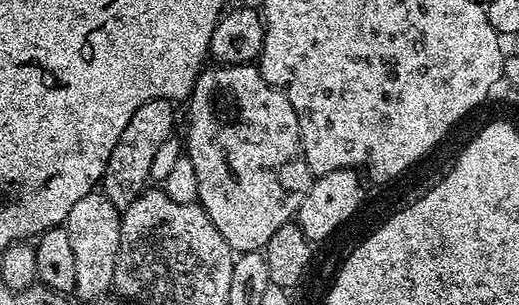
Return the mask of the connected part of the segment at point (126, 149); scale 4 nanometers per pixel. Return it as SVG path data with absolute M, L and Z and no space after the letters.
M158 97L145 101L133 117L129 117L129 125L125 125L125 133L117 137L117 145L113 145L113 153L109 153L107 168L101 180L102 194L113 206L120 209L128 207L133 200L143 192L151 179L150 165L157 149L165 143L166 139L175 131L175 111L170 99Z

